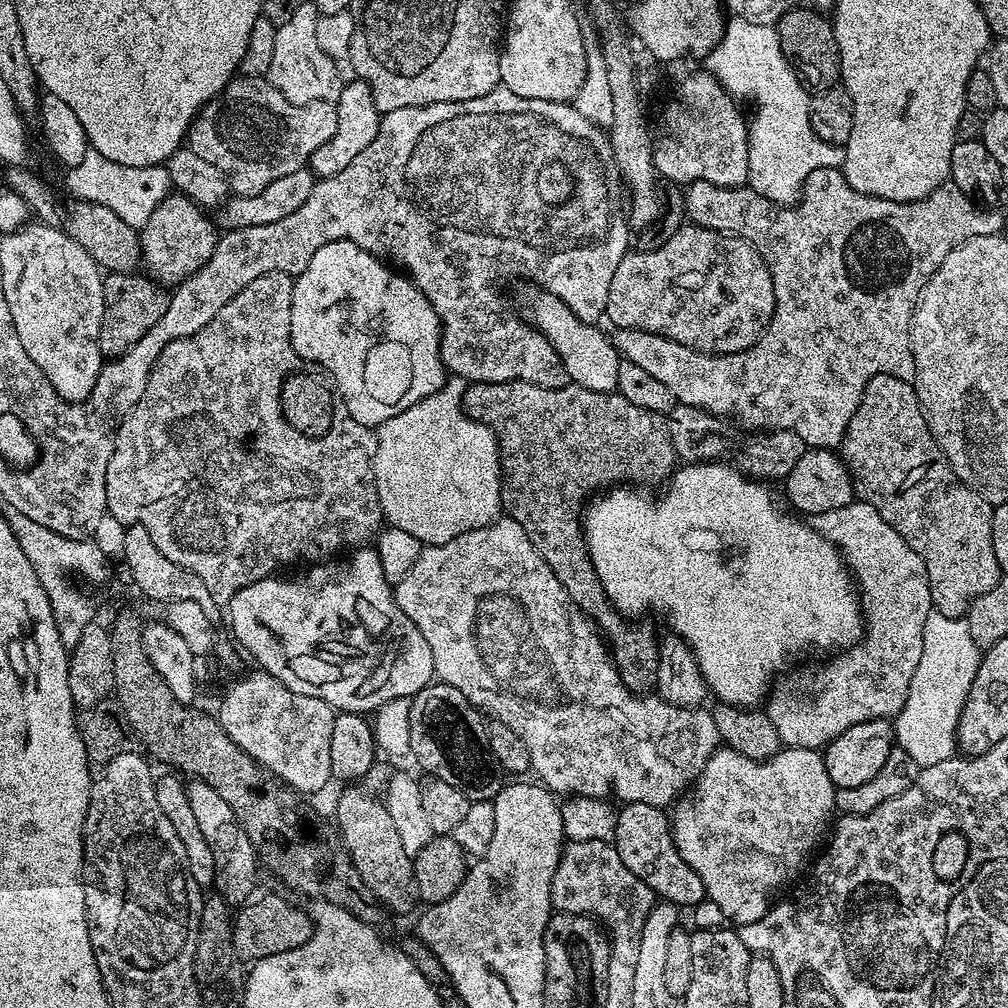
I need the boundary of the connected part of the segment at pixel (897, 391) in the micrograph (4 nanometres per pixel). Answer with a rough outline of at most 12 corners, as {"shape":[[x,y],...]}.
{"shape":[[870,378],[838,452],[922,558],[935,611],[994,590],[993,505],[915,387]]}

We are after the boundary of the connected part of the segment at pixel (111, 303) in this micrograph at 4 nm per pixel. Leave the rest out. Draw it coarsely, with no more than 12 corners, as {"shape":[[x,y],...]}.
{"shape":[[104,276],[100,350],[121,356],[162,314],[151,276]]}

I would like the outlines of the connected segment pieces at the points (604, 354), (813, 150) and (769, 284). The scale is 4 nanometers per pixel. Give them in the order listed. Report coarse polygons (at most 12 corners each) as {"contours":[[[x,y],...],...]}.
{"contours":[[[528,286],[519,315],[554,346],[569,381],[616,391],[608,340],[553,292]],[[727,17],[706,57],[752,96],[748,183],[791,206],[840,168],[810,126],[810,93],[771,24]],[[688,222],[629,251],[603,315],[695,352],[775,312],[756,247]]]}

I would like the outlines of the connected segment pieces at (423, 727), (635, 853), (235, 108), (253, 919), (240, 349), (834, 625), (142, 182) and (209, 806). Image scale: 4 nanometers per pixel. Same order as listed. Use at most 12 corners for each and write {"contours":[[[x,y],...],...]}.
{"contours":[[[461,692],[414,698],[410,752],[470,802],[502,769],[480,709]],[[617,811],[614,847],[661,901],[695,906],[702,878],[674,846],[670,816]],[[234,78],[187,147],[235,195],[294,174],[338,126],[330,100],[295,104]],[[284,896],[245,903],[232,921],[237,961],[280,956],[314,925]],[[294,280],[170,342],[107,515],[226,606],[385,523],[376,434],[280,388]],[[688,462],[582,513],[624,616],[719,703],[863,635],[840,549],[767,483]],[[88,151],[67,169],[77,200],[137,230],[170,194],[164,164],[122,166]],[[194,778],[186,790],[214,853],[215,895],[243,905],[256,848],[234,810]]]}

